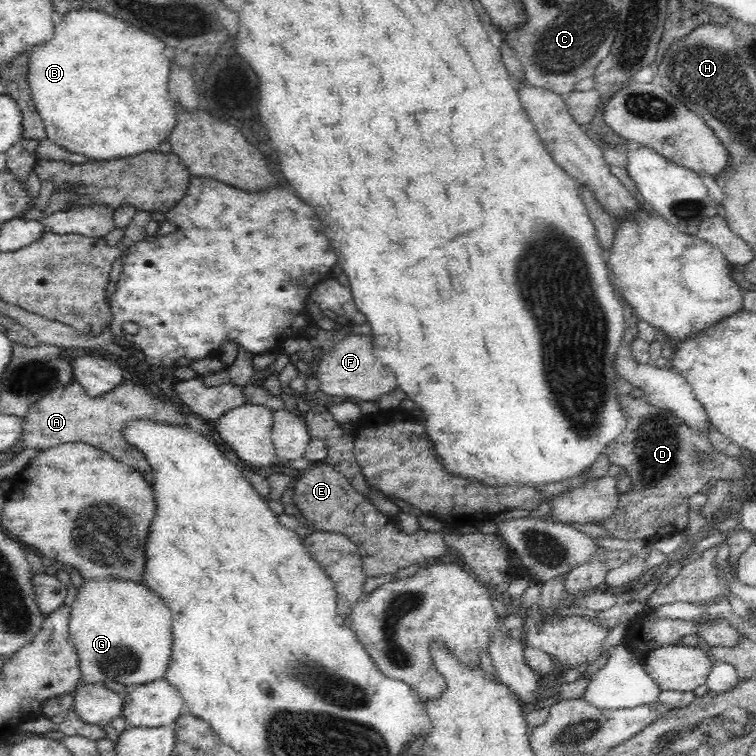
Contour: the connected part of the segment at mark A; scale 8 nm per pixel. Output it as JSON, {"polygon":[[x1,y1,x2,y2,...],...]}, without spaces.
{"polygon":[[70,383,70,386,55,388,32,405,24,422,18,448,44,450,58,444,86,443,111,454,114,460,140,470,142,476,150,482,149,462,142,451,138,451,134,444,129,444,121,436,122,428,136,419,158,420,160,423,173,424,174,427,183,427,188,422,188,412,184,415,184,412,178,411,176,404,153,396,143,384,121,384,102,396,91,397,80,384]]}

